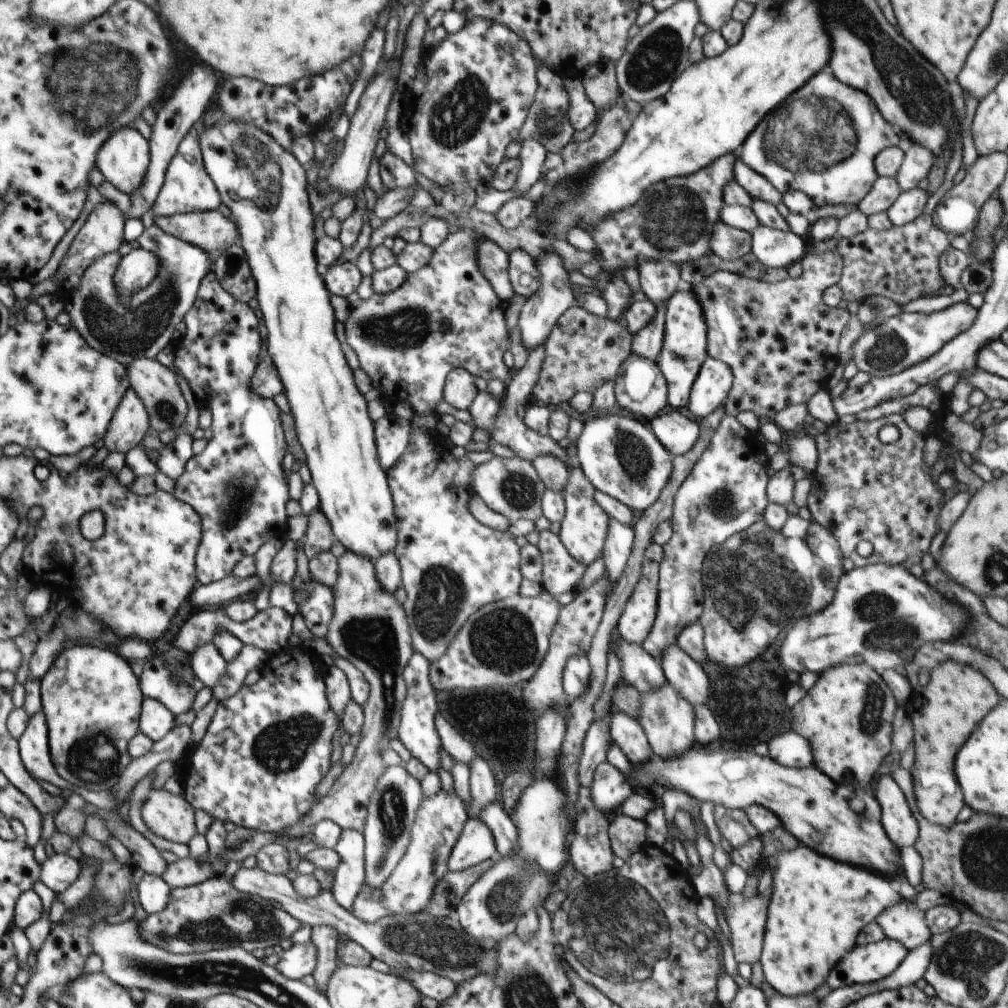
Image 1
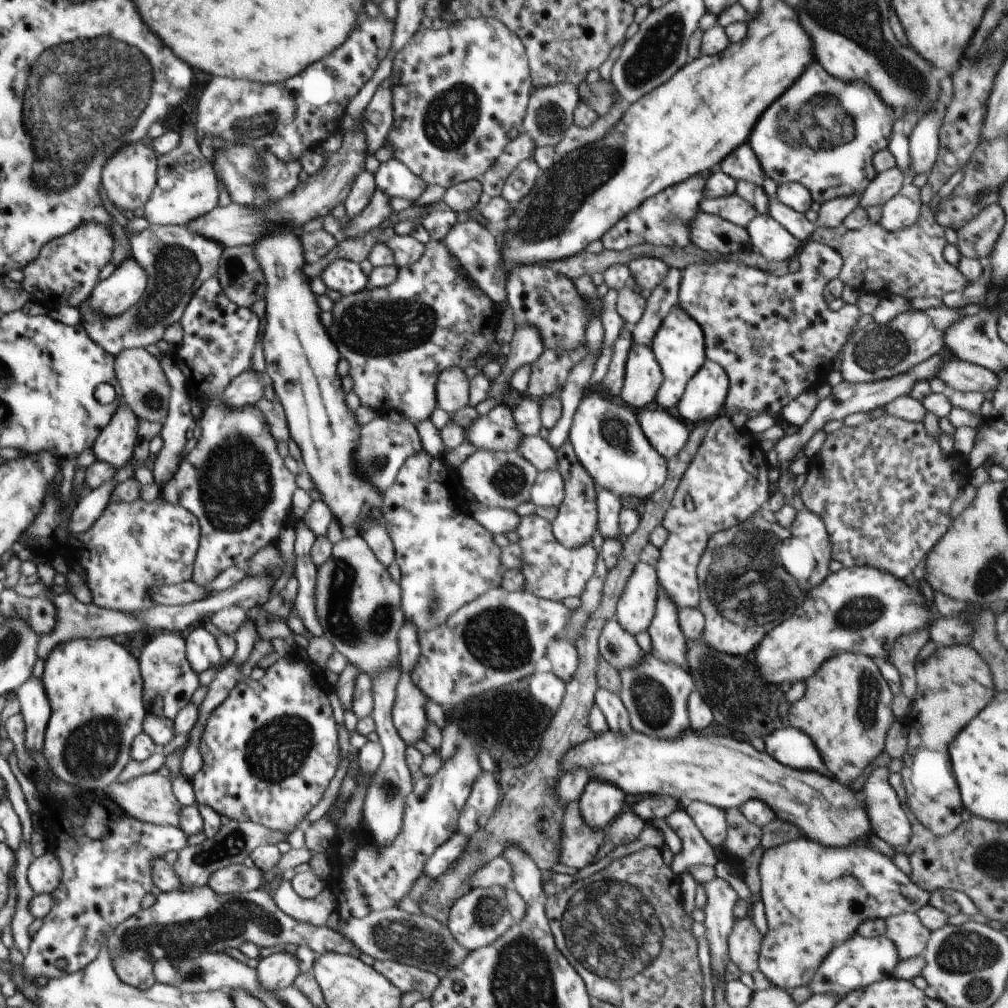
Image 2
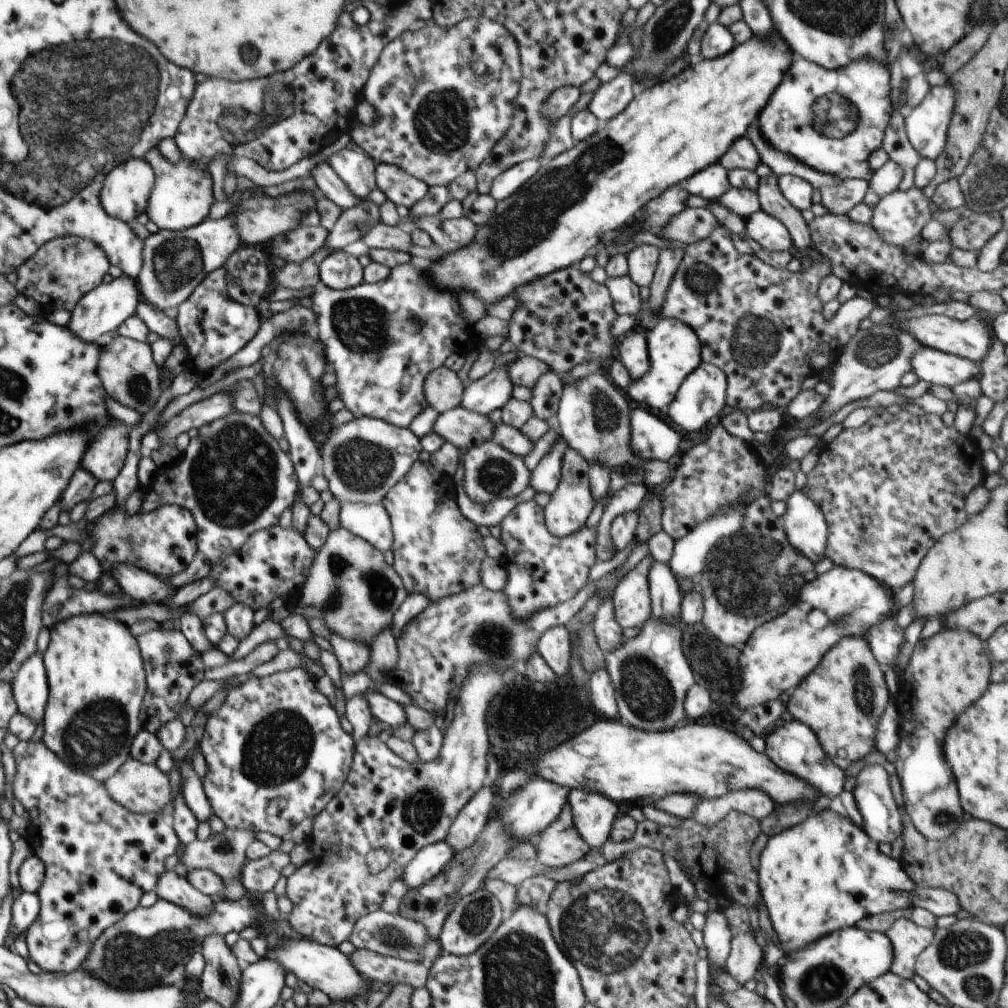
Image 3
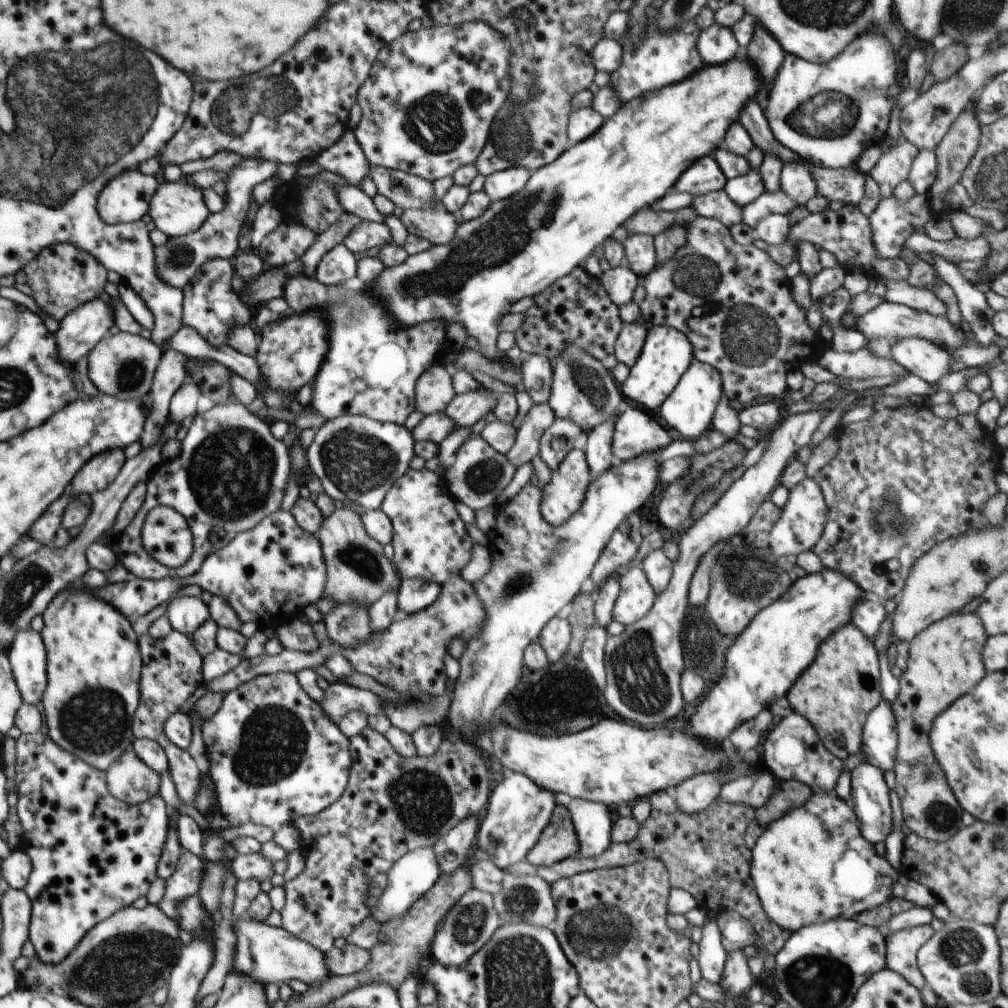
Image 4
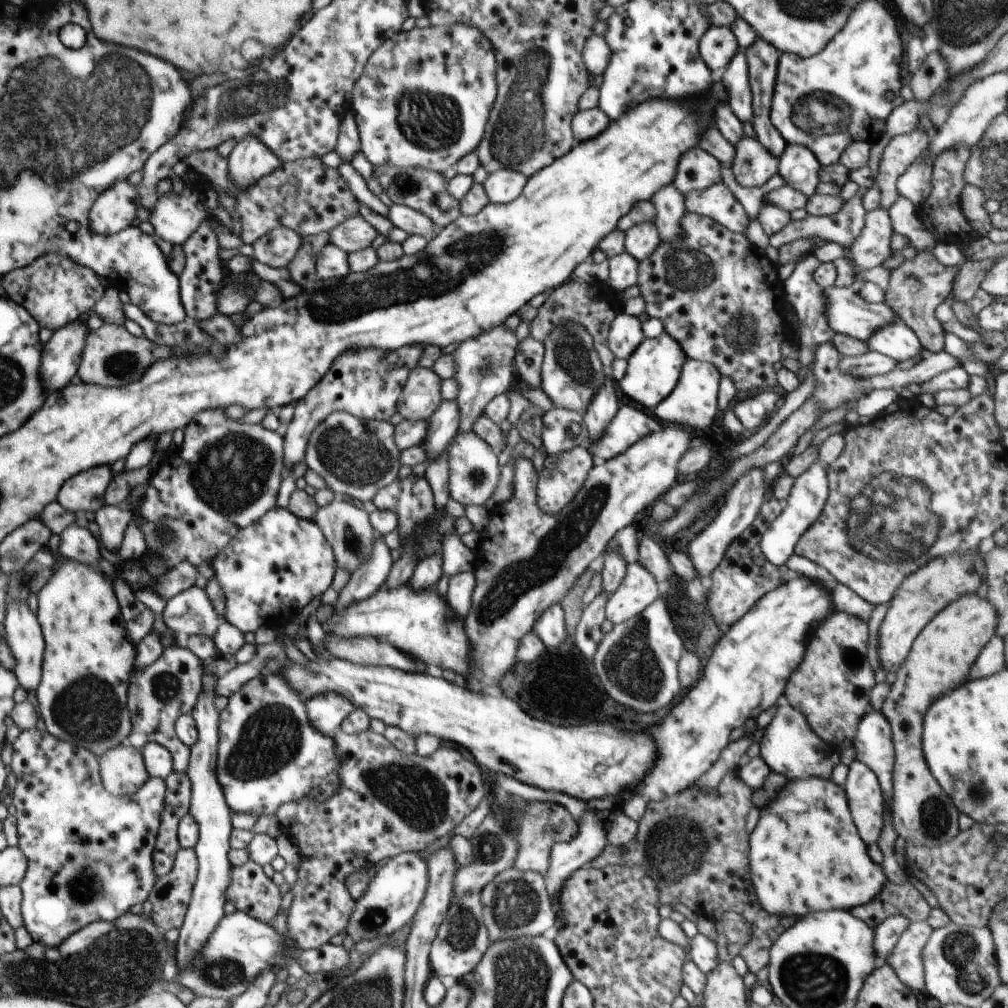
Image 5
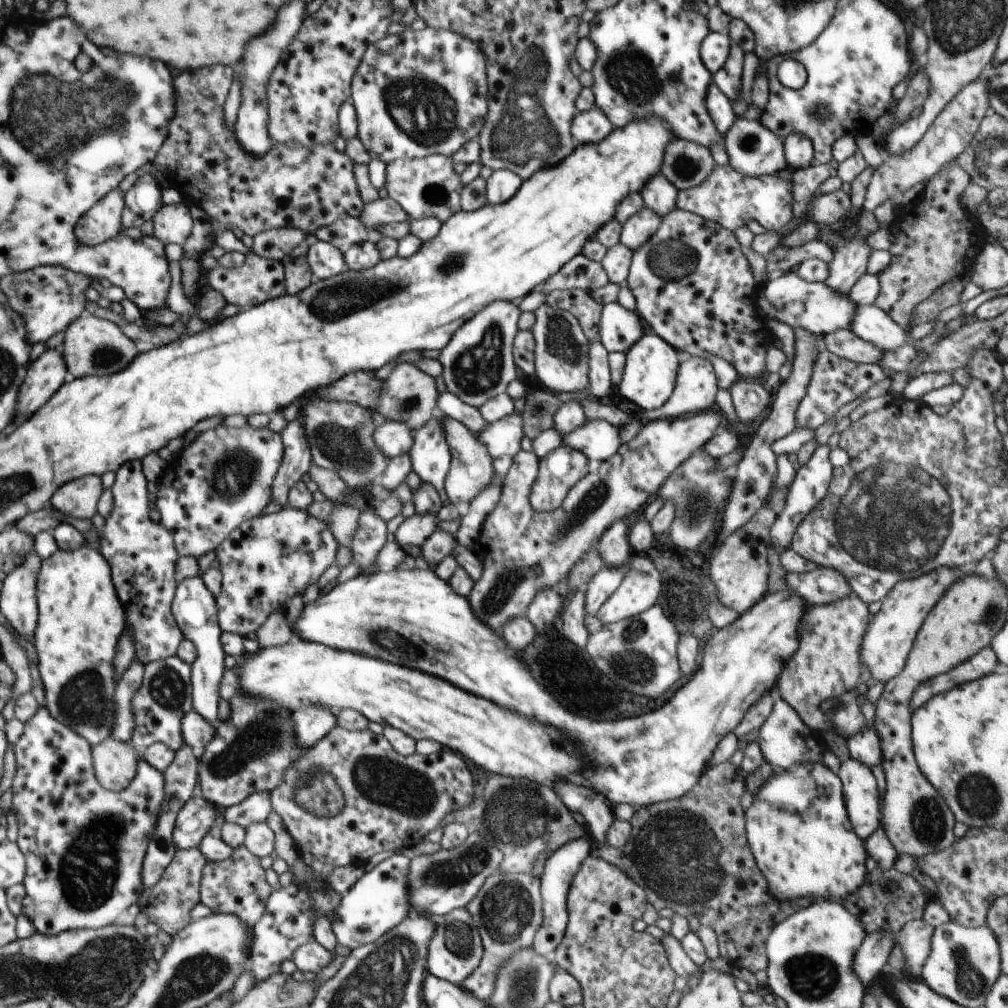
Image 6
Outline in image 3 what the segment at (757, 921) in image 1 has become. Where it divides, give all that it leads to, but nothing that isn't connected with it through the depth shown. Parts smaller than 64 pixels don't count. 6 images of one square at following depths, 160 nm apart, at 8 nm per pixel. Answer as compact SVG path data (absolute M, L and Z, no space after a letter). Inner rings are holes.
M742 932L731 939L731 950L724 968L742 987L752 978L757 978L758 966L763 958L764 948L756 943L752 932Z

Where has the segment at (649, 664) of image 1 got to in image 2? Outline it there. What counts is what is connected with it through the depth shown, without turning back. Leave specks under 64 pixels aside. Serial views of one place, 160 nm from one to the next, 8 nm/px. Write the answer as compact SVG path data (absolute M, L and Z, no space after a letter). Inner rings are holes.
M610 619L599 636L599 653L616 670L623 671L637 667L645 656L635 636L626 632L620 623Z

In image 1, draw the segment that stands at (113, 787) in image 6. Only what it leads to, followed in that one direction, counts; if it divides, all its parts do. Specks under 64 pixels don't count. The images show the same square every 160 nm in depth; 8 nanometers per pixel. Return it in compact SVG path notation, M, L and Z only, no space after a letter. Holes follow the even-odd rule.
M152 788L141 815L156 836L171 843L188 845L197 834L195 809L184 796Z

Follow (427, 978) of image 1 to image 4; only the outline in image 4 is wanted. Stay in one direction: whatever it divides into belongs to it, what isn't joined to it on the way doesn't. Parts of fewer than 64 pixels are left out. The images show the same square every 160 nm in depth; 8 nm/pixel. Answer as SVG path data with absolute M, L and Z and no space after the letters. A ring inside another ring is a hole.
M347 943L342 948L332 947L325 952L325 961L332 975L353 975L368 966L371 952Z

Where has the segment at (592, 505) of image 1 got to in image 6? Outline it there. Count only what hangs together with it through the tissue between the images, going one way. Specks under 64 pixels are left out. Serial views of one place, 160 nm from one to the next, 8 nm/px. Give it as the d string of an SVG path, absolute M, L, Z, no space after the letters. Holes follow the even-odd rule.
M566 445L542 458L538 476L532 485L529 503L536 512L557 510L566 499L570 488L589 474L589 460Z

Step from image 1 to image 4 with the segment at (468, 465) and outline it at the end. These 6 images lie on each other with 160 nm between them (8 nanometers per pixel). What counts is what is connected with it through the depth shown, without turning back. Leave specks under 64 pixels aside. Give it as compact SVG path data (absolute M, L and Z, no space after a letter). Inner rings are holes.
M426 467L421 470L409 468L386 493L379 507L393 526L394 555L390 562L396 566L402 580L422 579L442 587L451 578L460 576L461 570L470 562L476 543L454 505L445 477Z

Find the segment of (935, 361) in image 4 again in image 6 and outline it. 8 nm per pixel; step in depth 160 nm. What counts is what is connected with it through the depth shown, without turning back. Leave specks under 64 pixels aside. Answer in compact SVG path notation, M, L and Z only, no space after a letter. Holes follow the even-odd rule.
M858 305L857 311L852 321L850 330L859 336L862 340L871 342L877 346L882 352L894 352L901 346L904 346L910 336L906 335L907 328L899 325L895 320L891 319L881 308L874 305Z

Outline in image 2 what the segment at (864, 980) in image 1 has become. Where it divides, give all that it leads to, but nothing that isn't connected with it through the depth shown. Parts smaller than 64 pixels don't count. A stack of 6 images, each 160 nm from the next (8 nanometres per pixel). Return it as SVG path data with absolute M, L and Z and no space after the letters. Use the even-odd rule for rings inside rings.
M856 933L849 941L843 942L828 953L808 986L812 989L812 994L830 993L842 998L850 991L891 976L899 961L897 946L886 936L866 938Z

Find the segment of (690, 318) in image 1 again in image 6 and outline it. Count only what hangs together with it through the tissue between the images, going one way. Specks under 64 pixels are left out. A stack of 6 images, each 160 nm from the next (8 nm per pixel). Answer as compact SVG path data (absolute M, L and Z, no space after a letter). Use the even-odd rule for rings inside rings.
M654 332L642 338L625 352L625 369L617 386L620 394L642 410L656 410L672 396L680 364L678 350Z

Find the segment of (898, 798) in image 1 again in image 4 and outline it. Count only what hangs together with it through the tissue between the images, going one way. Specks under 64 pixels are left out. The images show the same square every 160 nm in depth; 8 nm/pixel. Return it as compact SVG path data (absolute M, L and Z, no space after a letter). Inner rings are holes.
M861 763L851 773L851 798L859 820L862 836L873 845L884 842L893 829L890 785L884 780L884 771L870 763Z

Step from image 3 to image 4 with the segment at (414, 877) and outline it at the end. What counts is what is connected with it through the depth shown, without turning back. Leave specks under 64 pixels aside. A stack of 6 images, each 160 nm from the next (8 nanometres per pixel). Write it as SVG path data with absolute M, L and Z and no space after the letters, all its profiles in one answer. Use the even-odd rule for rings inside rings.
M418 847L407 852L400 860L397 860L387 872L388 886L385 893L379 898L378 906L371 910L376 920L378 914L384 914L388 921L394 916L400 916L407 912L407 908L416 902L420 895L428 892L436 884L441 875L440 865L436 853L432 847Z

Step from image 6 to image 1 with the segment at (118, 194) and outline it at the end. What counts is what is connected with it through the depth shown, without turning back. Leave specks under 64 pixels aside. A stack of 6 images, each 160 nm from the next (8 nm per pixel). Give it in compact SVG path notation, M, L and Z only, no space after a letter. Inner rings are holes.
M120 127L115 129L101 146L97 154L96 167L102 172L105 180L120 192L129 195L144 182L151 160L152 146L149 141L136 128Z

